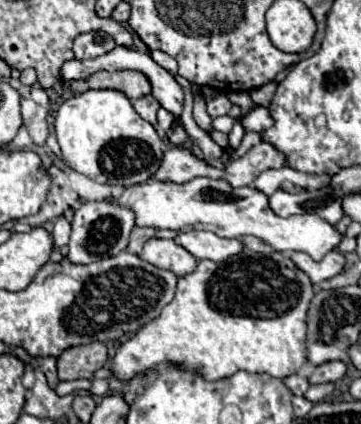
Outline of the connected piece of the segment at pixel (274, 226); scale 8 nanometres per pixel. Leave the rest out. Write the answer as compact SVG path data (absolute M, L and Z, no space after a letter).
M194 178L184 184L148 180L144 184L126 188L122 198L112 202L132 208L136 214L136 226L172 228L180 232L210 230L222 238L242 238L246 234L252 234L262 238L278 252L300 250L312 256L314 260L324 258L328 250L336 250L340 240L344 238L344 234L340 234L334 224L316 218L316 214L298 214L290 218L280 218L270 210L266 194L258 192L252 186L232 188L226 180Z

